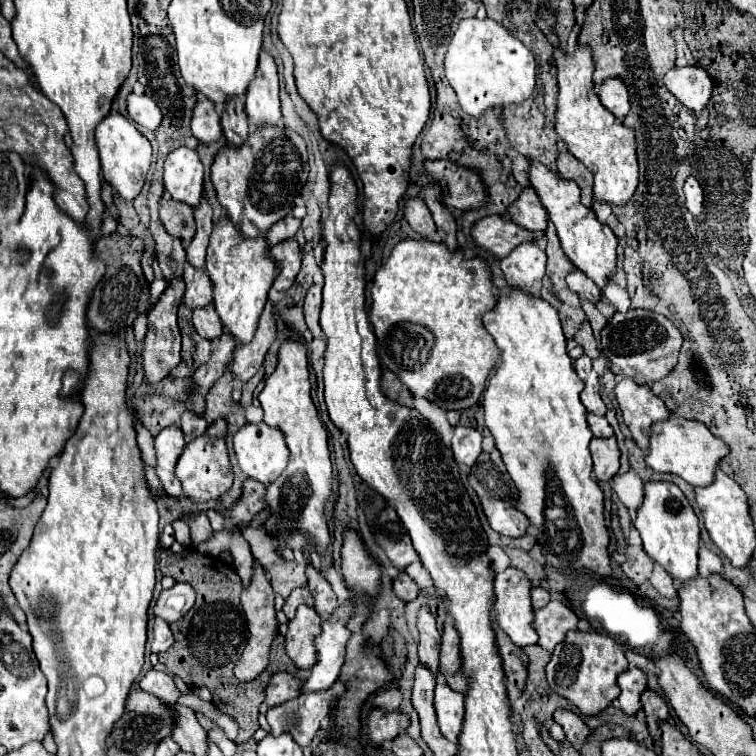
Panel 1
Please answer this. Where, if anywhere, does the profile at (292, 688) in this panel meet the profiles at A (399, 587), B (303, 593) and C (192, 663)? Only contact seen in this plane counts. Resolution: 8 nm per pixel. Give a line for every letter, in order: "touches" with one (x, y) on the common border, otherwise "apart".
A: apart
B: apart
C: touches (279, 672)

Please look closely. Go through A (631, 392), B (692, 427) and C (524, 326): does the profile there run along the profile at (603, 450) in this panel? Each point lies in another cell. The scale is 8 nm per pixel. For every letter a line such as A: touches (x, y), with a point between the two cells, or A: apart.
A: apart
B: apart
C: touches (591, 460)

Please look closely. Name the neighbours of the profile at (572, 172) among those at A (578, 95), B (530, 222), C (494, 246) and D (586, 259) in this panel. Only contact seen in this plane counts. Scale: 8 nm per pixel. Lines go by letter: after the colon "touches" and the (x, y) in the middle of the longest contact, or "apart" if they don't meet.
A: touches (586, 168)
B: apart
C: apart
D: touches (577, 185)

